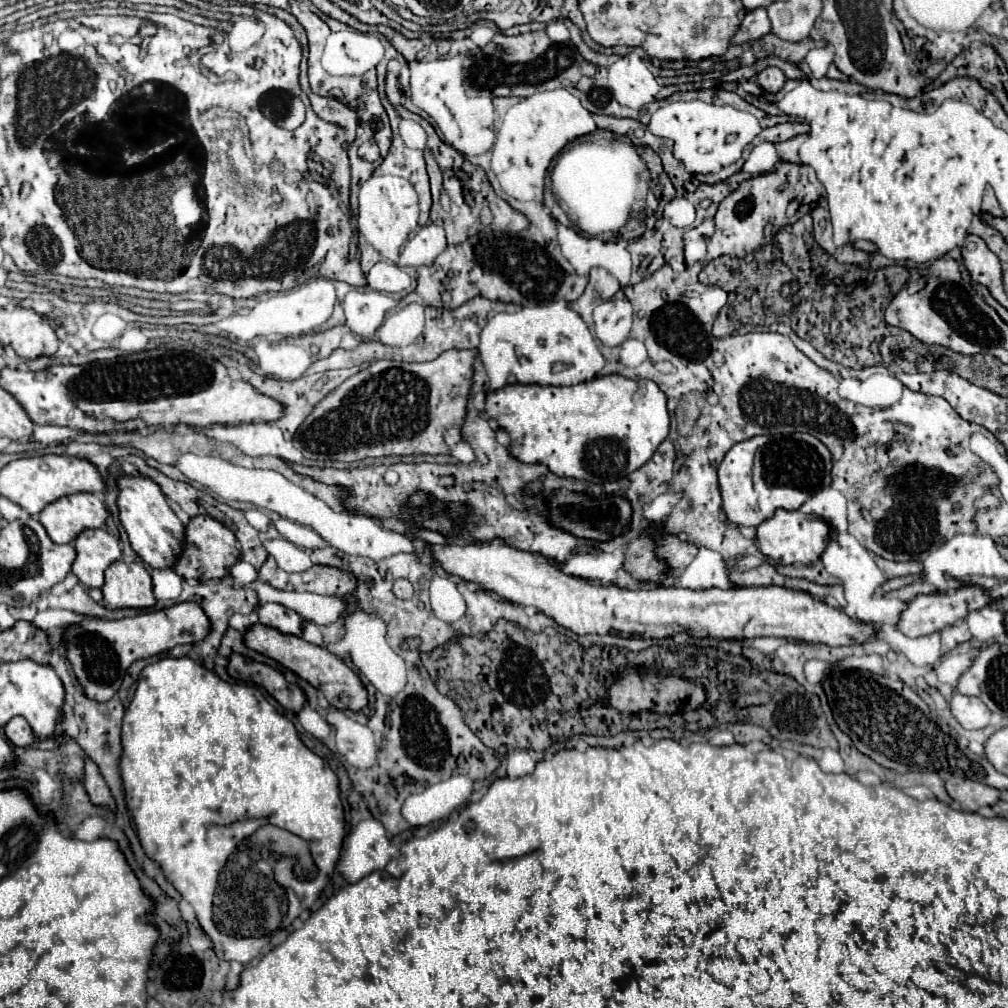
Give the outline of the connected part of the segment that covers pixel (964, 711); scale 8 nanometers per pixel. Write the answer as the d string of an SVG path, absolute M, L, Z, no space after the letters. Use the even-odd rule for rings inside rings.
M955 693L951 699L951 713L965 729L983 729L989 725L991 711L979 697Z

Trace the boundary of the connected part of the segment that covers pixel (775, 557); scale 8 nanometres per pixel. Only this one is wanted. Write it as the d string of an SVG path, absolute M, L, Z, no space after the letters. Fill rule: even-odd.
M777 509L771 519L763 521L757 527L757 547L773 563L785 563L785 565L803 563L803 565L811 565L825 551L827 541L829 541L829 531L831 531L831 527L823 519L809 517L809 515L801 513L801 511Z

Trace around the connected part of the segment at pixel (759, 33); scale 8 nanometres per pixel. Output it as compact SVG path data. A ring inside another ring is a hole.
M753 9L747 11L743 23L739 25L739 31L733 37L733 45L747 45L753 41L759 41L761 37L765 37L767 33L771 33L771 25L769 25L769 17L765 9Z

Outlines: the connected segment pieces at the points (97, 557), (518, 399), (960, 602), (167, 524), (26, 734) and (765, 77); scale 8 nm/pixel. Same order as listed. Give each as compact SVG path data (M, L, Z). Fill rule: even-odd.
M87 529L81 531L75 541L77 557L71 571L77 575L79 583L85 587L101 587L105 569L121 559L119 539L105 529Z
M605 375L571 387L543 385L505 385L497 391L487 391L485 413L495 419L511 437L509 453L521 463L541 463L559 477L573 477L591 483L607 483L627 477L643 467L669 433L667 397L657 383L647 379L627 379L623 375Z
M965 585L959 587L957 591L951 593L929 593L929 595L917 595L907 609L901 613L897 629L901 633L905 633L907 637L921 637L921 635L929 635L935 631L941 631L947 625L953 625L957 619L965 619L967 613L971 613L973 609L983 609L987 605L993 603L993 597L989 591L985 591L983 587L977 585Z
M123 475L117 481L119 495L117 495L117 509L119 509L119 521L123 529L127 531L129 543L133 551L151 567L155 569L167 569L173 567L173 561L177 559L177 553L181 553L183 545L183 523L175 517L171 507L167 505L161 487L141 475Z
M13 717L7 725L5 725L5 737L15 745L15 747L27 747L35 741L33 731L29 729L27 721L23 717Z
M767 67L757 75L757 83L763 87L767 93L779 93L781 87L785 85L785 75L777 67Z

